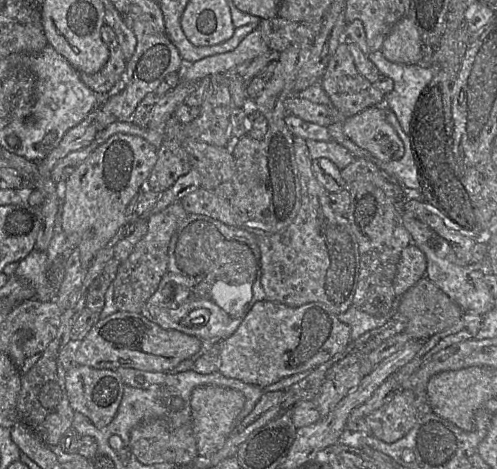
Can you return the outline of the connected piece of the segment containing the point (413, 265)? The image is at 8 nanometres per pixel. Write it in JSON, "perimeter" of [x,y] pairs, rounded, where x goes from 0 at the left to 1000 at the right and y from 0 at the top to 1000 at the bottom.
{"perimeter":[[[833,520],[817,525],[805,544],[791,597],[793,625],[805,633],[857,588],[859,557],[853,539]]]}

